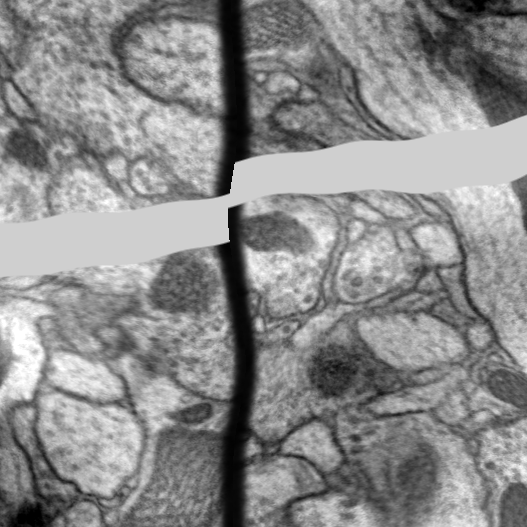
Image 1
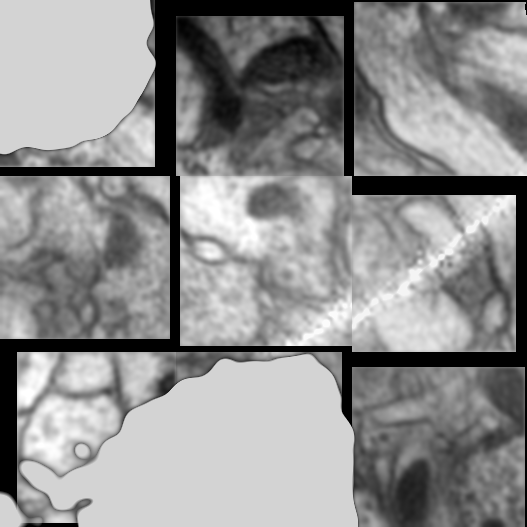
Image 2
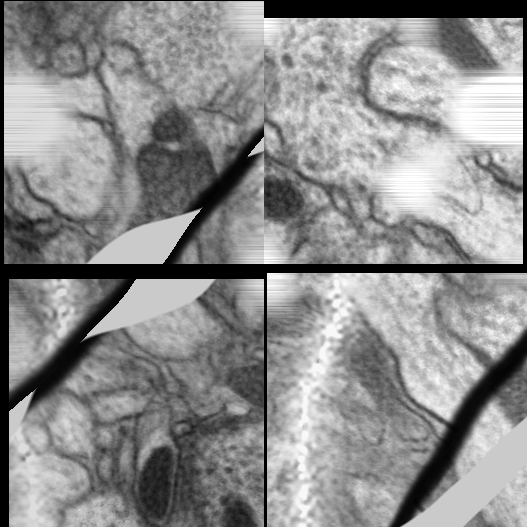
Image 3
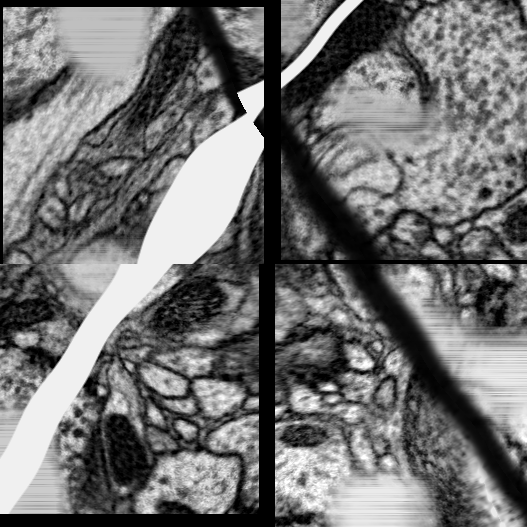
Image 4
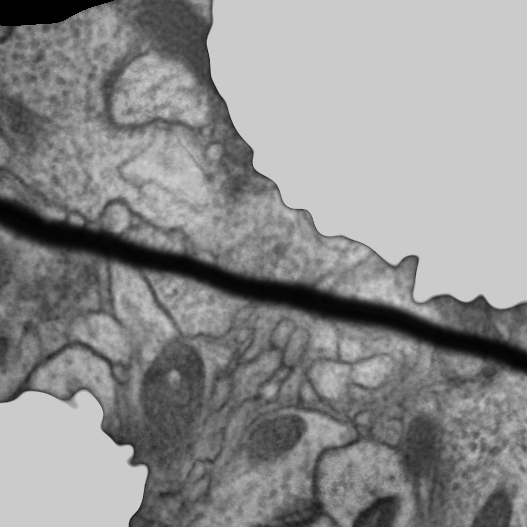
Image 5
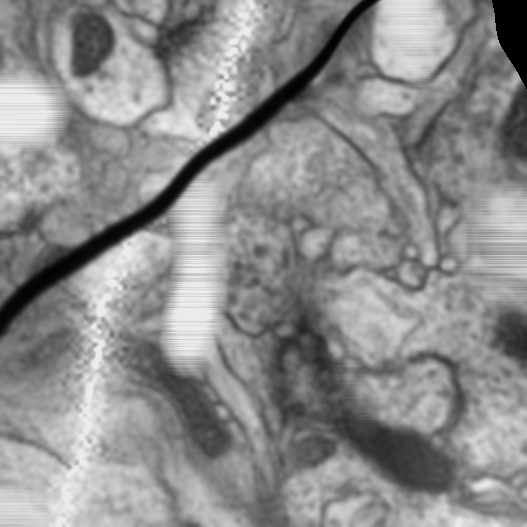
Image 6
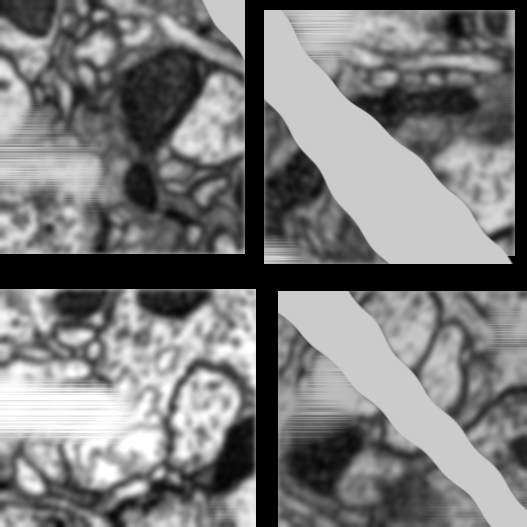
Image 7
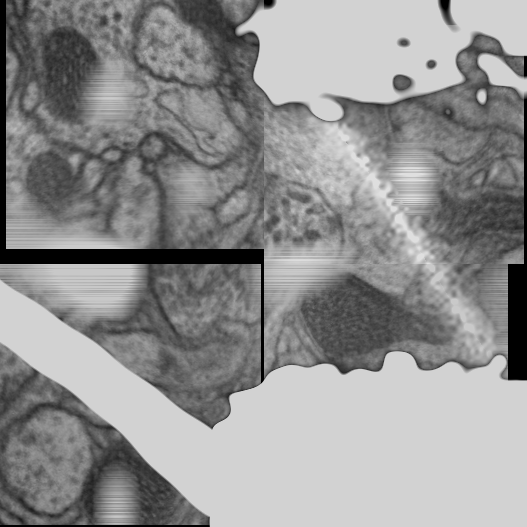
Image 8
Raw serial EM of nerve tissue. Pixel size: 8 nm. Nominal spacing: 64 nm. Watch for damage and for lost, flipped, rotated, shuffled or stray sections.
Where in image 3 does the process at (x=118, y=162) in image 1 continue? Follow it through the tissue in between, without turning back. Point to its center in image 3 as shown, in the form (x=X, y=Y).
(x=361, y=208)

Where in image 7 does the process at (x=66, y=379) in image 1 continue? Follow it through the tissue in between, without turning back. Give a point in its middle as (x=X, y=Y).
(x=439, y=384)

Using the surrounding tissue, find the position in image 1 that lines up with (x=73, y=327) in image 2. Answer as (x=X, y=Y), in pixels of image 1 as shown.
(x=87, y=343)

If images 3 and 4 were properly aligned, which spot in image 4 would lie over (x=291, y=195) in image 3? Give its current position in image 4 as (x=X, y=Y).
(x=518, y=215)

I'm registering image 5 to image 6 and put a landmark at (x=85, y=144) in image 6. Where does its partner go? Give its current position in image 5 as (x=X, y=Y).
(x=414, y=426)

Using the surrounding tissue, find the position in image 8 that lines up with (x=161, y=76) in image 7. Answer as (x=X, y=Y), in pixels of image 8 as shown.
(x=328, y=311)

